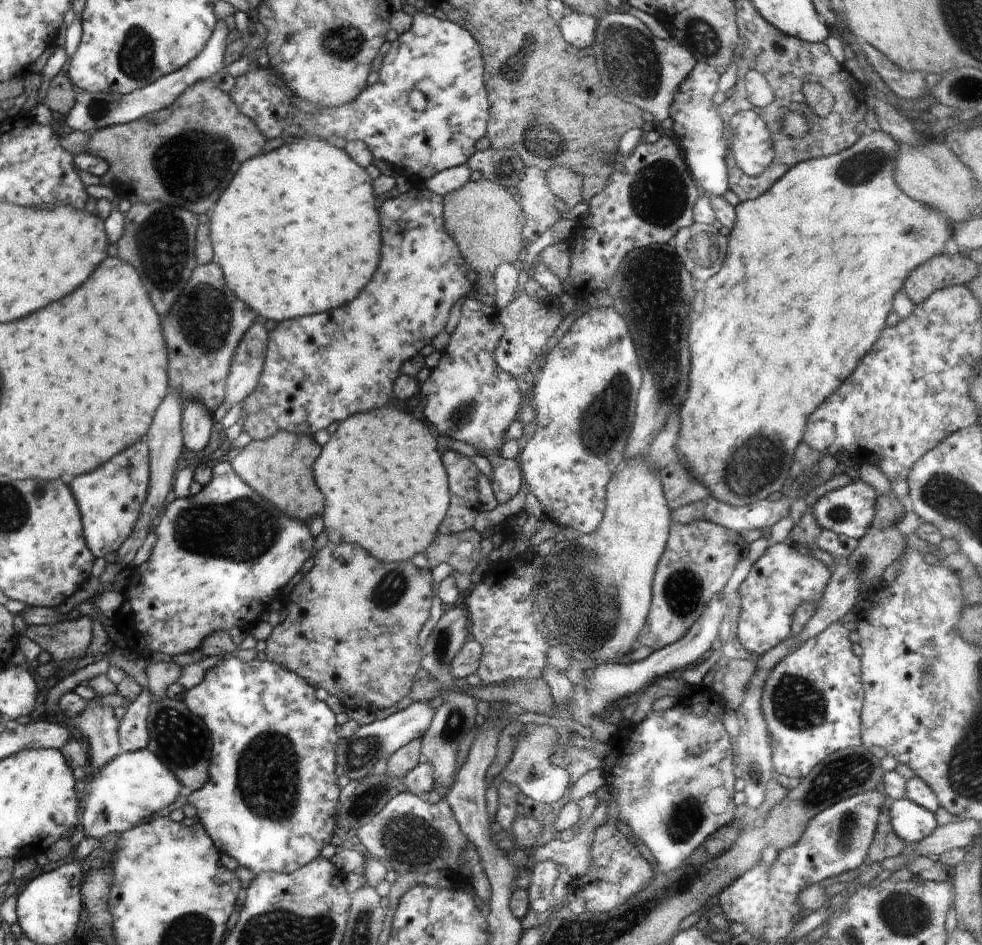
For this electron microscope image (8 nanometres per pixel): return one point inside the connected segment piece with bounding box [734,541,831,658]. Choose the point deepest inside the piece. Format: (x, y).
(782, 578)

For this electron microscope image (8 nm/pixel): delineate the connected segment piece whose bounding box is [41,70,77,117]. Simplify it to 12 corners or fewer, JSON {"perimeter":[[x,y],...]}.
{"perimeter":[[66,71],[53,76],[41,104],[67,117],[76,92]]}

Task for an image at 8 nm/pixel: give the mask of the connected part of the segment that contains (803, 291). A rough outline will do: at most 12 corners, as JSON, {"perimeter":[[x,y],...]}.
{"perimeter":[[867,130],[740,201],[680,464],[780,491],[952,236]]}

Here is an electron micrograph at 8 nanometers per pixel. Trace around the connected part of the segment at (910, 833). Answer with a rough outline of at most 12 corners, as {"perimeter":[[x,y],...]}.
{"perimeter":[[907,798],[888,808],[892,830],[905,843],[938,826],[933,812]]}

